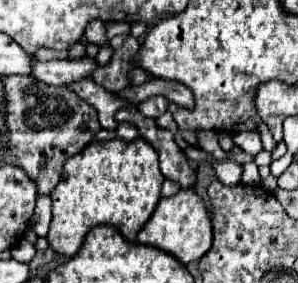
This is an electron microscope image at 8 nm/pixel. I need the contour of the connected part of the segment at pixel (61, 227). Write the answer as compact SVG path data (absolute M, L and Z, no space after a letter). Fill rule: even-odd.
M116 138L90 142L82 152L66 160L62 180L50 194L52 222L46 236L50 248L72 258L80 250L90 228L98 224L116 226L126 240L134 242L160 200L162 182L164 176L158 168L158 152L146 140L138 138L126 142Z

